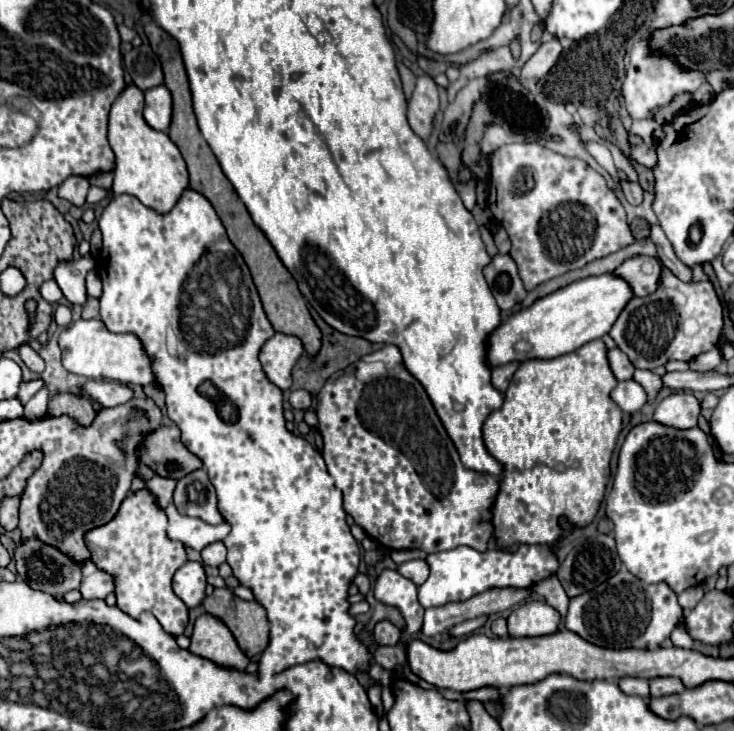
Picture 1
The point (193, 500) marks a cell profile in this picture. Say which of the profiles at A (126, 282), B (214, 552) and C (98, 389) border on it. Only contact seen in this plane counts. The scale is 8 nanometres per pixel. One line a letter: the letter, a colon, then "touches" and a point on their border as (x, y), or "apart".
A: touches (215, 492)
B: apart
C: apart

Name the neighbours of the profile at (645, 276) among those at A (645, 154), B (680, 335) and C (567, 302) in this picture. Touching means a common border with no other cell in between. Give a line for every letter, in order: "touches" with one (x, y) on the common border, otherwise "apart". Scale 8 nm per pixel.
A: apart
B: touches (656, 285)
C: touches (625, 281)

